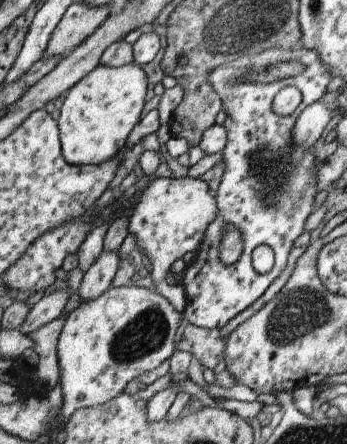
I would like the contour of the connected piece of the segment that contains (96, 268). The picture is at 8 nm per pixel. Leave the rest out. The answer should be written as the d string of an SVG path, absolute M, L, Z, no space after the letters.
M102 250L96 262L84 273L84 279L76 292L82 301L96 300L109 290L119 264L117 252Z

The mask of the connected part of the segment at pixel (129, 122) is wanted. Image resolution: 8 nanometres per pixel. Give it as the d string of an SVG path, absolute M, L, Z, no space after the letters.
M135 62L120 68L99 65L84 76L65 94L57 121L62 158L68 165L83 167L103 164L118 156L124 144L128 144L130 132L140 122L149 90L148 78Z

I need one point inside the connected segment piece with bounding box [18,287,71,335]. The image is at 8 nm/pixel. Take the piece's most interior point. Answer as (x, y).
(47, 309)

